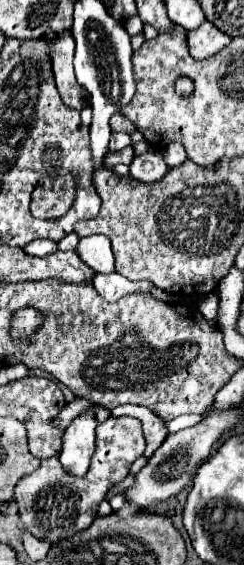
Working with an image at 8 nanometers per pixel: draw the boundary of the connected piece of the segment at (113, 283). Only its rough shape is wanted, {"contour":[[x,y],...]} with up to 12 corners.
{"contour":[[96,274],[96,292],[116,302],[134,292],[152,292],[152,282],[128,282],[120,274]]}

